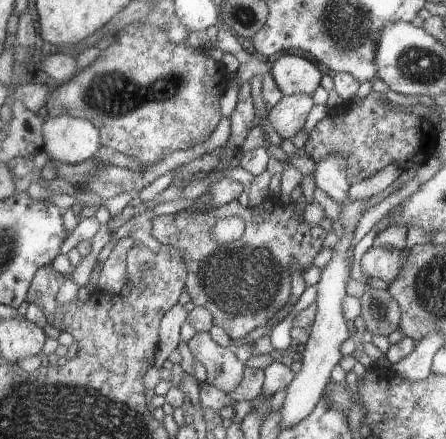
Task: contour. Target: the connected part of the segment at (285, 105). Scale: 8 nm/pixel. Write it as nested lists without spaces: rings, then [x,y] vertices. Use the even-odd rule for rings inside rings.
[[[283,95],[282,100],[268,111],[268,122],[282,139],[291,139],[302,130],[312,106],[314,106],[312,95]]]

